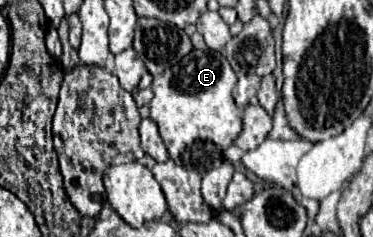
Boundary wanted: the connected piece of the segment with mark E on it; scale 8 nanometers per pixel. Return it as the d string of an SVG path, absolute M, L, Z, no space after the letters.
M192 50L162 76L154 76L150 118L158 124L168 154L178 166L204 174L222 164L224 152L242 132L242 112L232 98L234 86L236 74L228 60L212 50Z

